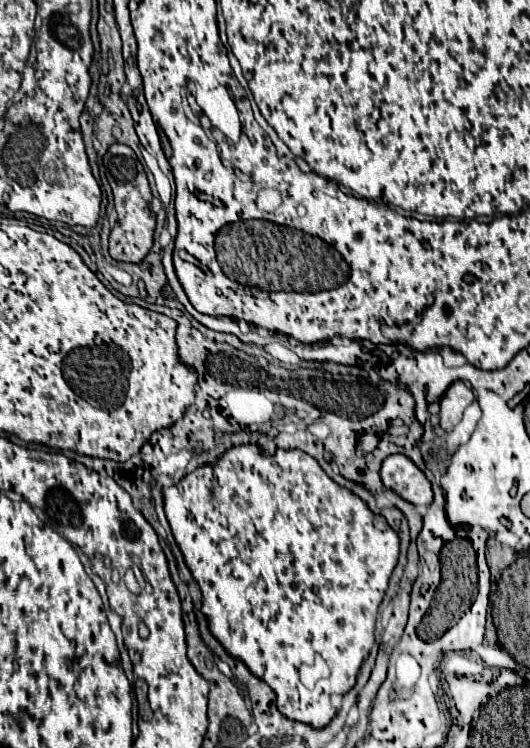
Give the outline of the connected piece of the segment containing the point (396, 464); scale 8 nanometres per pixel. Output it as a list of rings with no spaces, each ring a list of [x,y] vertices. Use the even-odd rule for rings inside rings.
[[[392,454],[384,460],[380,470],[386,488],[396,490],[404,500],[416,506],[428,506],[434,500],[432,486],[424,472],[404,454]]]

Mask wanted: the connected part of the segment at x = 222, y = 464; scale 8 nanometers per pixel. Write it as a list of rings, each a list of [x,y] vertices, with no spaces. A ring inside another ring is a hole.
[[[240,444],[226,450],[216,464],[204,464],[198,466],[194,472],[186,474],[178,484],[164,488],[164,512],[170,522],[174,540],[184,556],[184,562],[188,570],[192,572],[196,584],[202,592],[202,614],[208,620],[208,628],[212,636],[226,648],[226,652],[242,660],[248,670],[266,682],[274,694],[276,694],[276,708],[288,718],[296,722],[310,724],[314,728],[324,728],[336,716],[336,708],[330,704],[328,696],[332,694],[346,694],[356,684],[358,672],[364,660],[368,658],[371,648],[374,646],[374,624],[378,606],[384,598],[384,592],[388,588],[388,580],[392,576],[392,570],[400,556],[400,536],[390,528],[384,516],[374,514],[364,500],[360,500],[352,490],[336,484],[318,464],[316,458],[302,450],[282,450],[278,448],[272,456],[264,454],[258,444]],[[315,656],[322,656],[327,666],[330,666],[328,680],[318,680],[322,684],[316,684],[314,690],[308,690],[298,678],[298,670],[304,665],[312,665]]]

